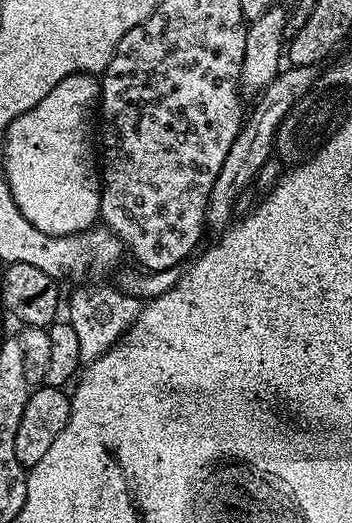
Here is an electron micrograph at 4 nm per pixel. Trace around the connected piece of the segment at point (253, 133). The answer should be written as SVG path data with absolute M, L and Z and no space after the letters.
M294 65L281 68L273 81L263 89L255 99L256 106L252 113L247 114L246 120L240 126L240 134L230 143L230 151L226 155L226 160L222 163L222 171L218 171L218 179L214 179L214 187L210 191L210 199L206 207L204 216L207 228L215 231L223 231L232 224L234 214L232 214L232 204L240 197L240 192L259 175L264 169L264 164L274 153L276 143L276 132L286 119L290 107L310 91L310 87L316 82L318 73L310 65Z

